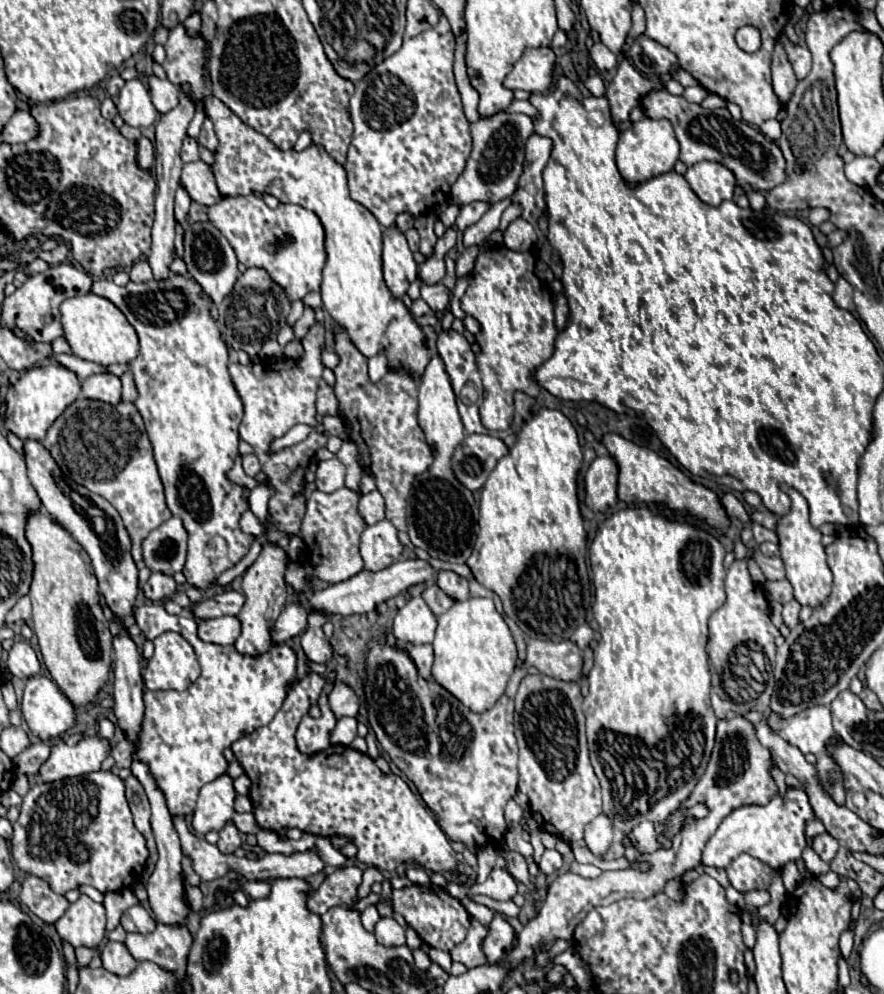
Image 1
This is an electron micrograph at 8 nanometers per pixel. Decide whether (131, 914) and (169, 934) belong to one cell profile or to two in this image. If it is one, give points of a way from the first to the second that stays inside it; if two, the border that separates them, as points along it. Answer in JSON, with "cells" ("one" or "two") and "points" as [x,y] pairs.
{"cells":"two","points":[[128,932],[138,932],[143,934],[151,933],[156,928],[156,921]]}

